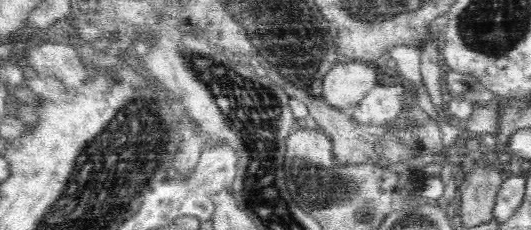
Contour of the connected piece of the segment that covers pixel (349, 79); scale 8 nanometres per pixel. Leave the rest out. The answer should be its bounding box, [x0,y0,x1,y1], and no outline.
[322,62,377,110]

